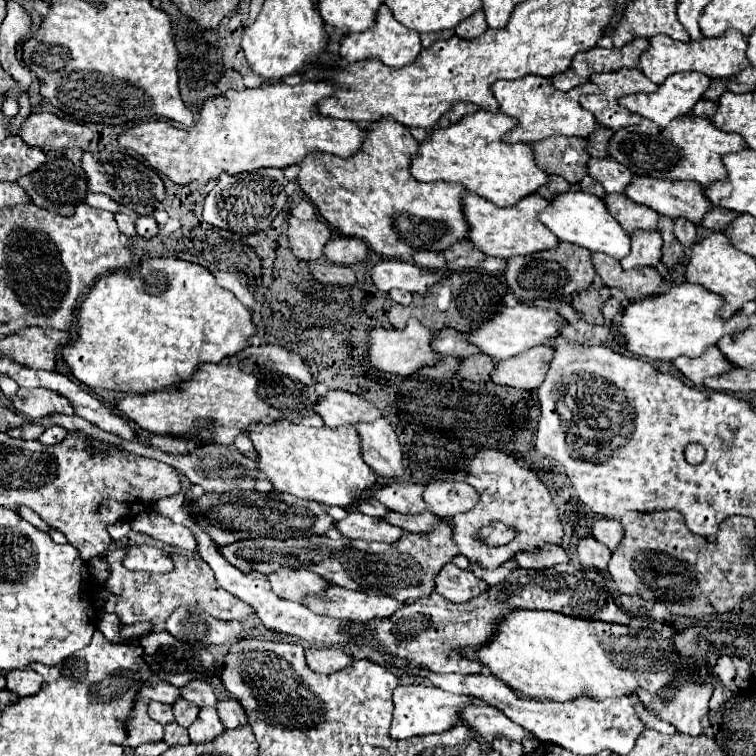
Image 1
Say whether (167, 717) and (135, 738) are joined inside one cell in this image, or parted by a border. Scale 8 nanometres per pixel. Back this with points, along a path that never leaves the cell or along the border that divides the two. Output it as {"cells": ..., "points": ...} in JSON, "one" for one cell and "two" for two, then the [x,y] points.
{"cells":"two","points":[[148,701],[148,715],[154,721],[157,721],[158,723],[160,723],[160,725],[164,726]]}

